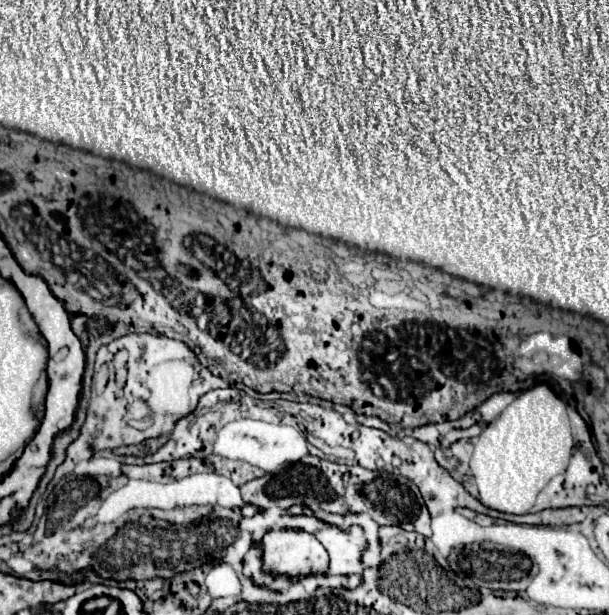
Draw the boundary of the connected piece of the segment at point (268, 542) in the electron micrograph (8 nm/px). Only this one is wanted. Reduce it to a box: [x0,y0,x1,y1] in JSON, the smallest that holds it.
[262,530,328,576]

